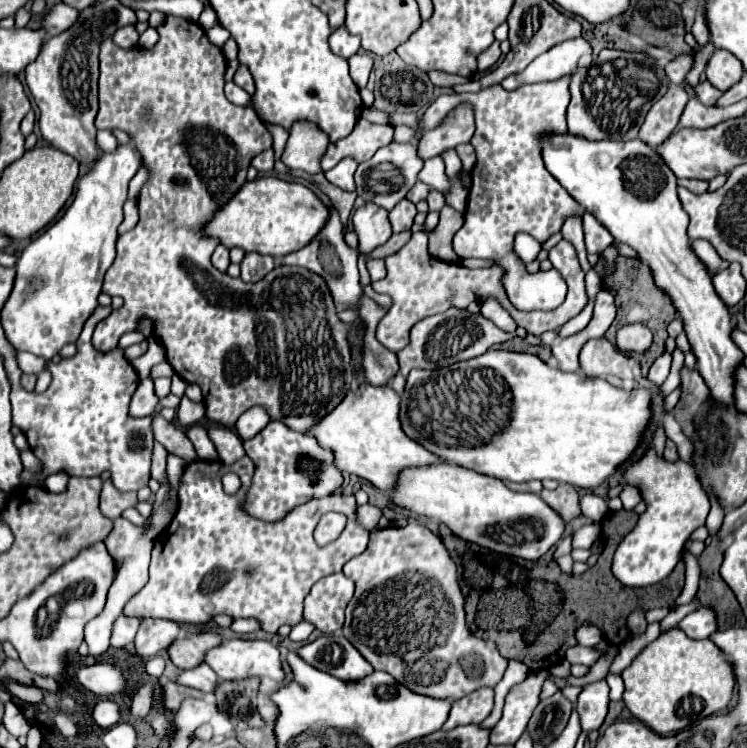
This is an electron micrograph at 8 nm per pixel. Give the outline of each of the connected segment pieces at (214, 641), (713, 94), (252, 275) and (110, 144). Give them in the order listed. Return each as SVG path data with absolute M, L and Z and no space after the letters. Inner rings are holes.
M198 632L198 634L186 634L172 642L168 646L168 656L174 666L180 670L188 670L190 666L198 666L204 662L204 654L210 648L216 648L222 642L222 638L214 632Z
M700 82L698 86L694 86L694 92L698 96L698 100L704 104L704 106L714 106L714 102L720 98L720 90L716 90L710 82Z
M250 252L240 264L240 270L242 270L240 278L244 282L256 282L256 280L262 280L272 268L274 268L272 256L260 256L256 252Z
M100 130L100 132L96 134L96 144L98 144L98 148L100 148L102 152L114 152L116 146L118 146L118 142L116 142L116 138L112 136L110 130Z

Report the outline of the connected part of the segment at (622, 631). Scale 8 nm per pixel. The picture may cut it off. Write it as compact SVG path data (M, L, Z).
M608 512L602 520L602 540L604 540L604 552L598 558L598 562L593 565L588 572L584 572L582 576L568 576L564 574L552 560L550 552L544 554L540 560L524 560L524 558L516 558L516 556L504 556L504 554L496 554L490 552L486 548L480 548L476 544L470 542L462 542L460 538L456 538L446 526L440 526L440 534L444 540L444 546L448 548L449 554L457 564L460 573L460 588L462 594L466 598L466 622L468 628L474 636L484 638L484 640L492 640L498 648L498 652L508 658L508 660L520 660L524 662L530 670L550 670L554 664L564 660L564 652L572 646L576 646L576 630L582 624L594 624L602 630L604 638L608 644L620 646L630 632L626 632L626 618L632 610L650 610L650 608L674 608L676 598L682 592L684 586L684 562L680 562L676 566L676 570L664 580L658 582L656 586L648 586L648 588L624 588L610 572L610 564L612 564L612 554L616 550L616 546L620 544L620 540L626 536L626 532L630 532L634 528L634 522L638 520L636 512Z

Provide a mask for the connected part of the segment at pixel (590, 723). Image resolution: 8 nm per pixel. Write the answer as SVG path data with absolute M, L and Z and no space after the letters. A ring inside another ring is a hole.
M606 680L584 686L578 696L578 714L584 732L594 732L602 726L608 712L608 684Z

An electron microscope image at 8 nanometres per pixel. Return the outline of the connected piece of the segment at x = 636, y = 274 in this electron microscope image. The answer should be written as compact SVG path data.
M620 256L618 262L616 262L616 270L610 278L606 278L606 282L602 282L602 286L618 296L618 316L616 316L616 322L610 326L610 330L606 332L606 338L608 340L614 340L614 332L620 324L626 324L632 320L632 314L634 318L640 318L640 320L646 320L648 326L652 328L654 332L654 344L652 348L648 350L648 354L640 354L640 362L642 365L642 375L646 377L648 371L653 364L654 360L665 352L665 341L668 332L666 332L666 326L670 324L670 320L676 316L676 310L672 306L672 300L662 292L660 294L660 288L654 284L654 278L652 278L652 272L648 270L648 266L644 266L640 260L636 258L624 258Z

